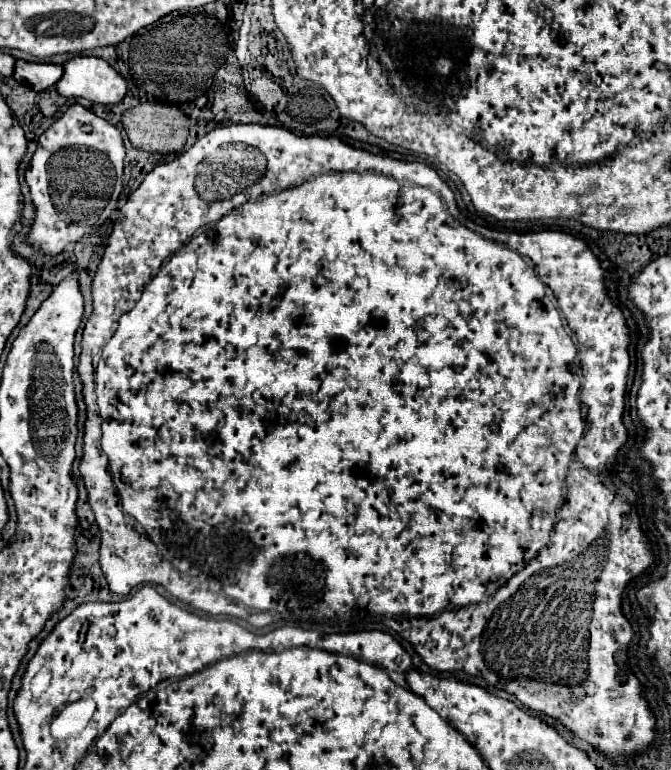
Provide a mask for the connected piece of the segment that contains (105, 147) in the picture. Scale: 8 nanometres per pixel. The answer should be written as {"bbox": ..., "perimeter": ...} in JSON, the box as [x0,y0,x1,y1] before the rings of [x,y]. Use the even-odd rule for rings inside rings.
{"bbox":[26,103,122,255],"perimeter":[[[80,103],[70,105],[68,111],[42,133],[30,169],[26,171],[26,183],[36,205],[36,219],[28,243],[38,245],[46,255],[58,255],[68,243],[98,229],[116,209],[122,191],[122,161],[122,133]]]}

